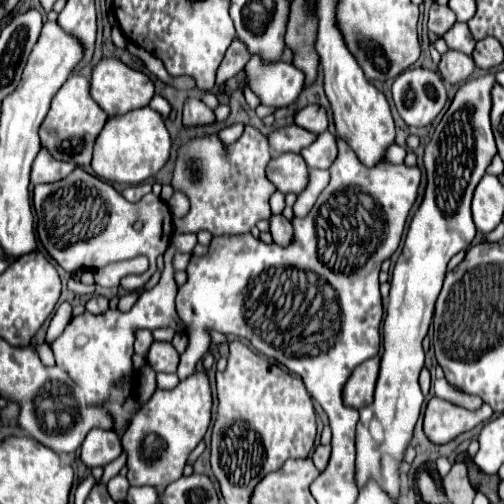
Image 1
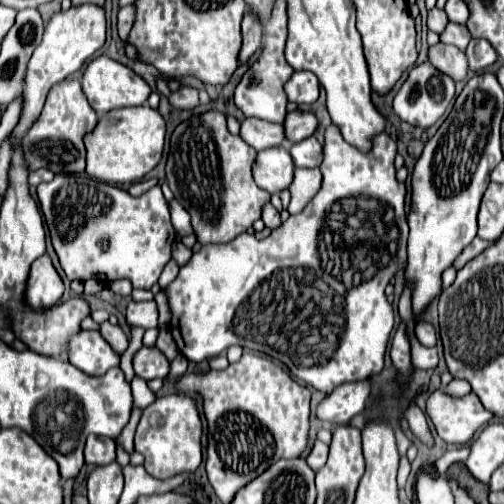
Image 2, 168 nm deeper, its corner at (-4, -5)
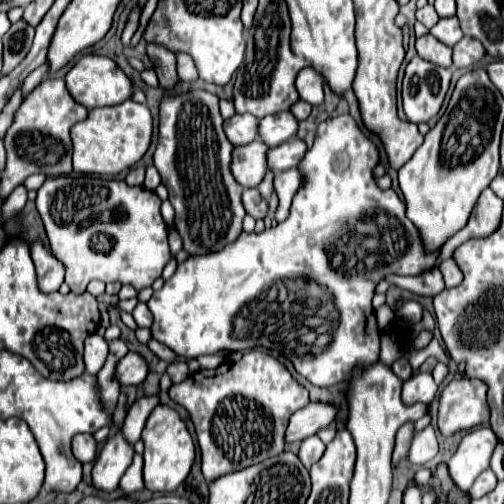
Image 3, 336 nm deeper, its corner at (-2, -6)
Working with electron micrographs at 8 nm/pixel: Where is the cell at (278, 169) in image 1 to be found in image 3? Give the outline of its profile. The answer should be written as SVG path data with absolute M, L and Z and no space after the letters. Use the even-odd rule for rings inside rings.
M254 140L246 146L236 146L232 154L232 174L236 182L244 188L258 188L264 176L270 172L266 168L268 146L262 140Z

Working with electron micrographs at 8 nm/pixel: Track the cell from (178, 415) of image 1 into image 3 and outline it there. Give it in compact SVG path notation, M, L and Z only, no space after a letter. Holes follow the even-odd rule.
M156 406L146 420L148 424L142 430L144 442L144 484L152 492L172 492L176 490L194 464L194 440L180 418L180 414L170 406Z

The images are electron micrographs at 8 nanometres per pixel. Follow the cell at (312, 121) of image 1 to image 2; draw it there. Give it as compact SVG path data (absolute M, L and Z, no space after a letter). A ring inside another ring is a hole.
M290 111L282 123L284 127L284 135L286 135L286 141L288 143L298 143L306 137L310 137L316 129L318 121L312 113L306 113L306 111Z

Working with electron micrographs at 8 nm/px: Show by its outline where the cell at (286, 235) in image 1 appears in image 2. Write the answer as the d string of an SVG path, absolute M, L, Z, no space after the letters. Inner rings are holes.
M266 203L264 207L262 207L262 217L260 217L262 221L264 221L264 225L266 227L270 227L270 229L276 229L282 221L280 221L280 213L272 207L272 203Z

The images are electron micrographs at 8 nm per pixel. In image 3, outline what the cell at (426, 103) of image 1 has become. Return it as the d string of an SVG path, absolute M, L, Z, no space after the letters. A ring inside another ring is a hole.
M420 56L412 58L402 82L402 102L410 122L428 122L440 112L450 86L450 76L452 70L434 66Z

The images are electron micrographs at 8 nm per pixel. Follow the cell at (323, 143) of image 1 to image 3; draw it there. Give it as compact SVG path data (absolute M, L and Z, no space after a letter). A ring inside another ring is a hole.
M290 138L288 142L270 148L268 150L268 166L272 172L282 172L288 168L298 166L298 162L302 162L302 158L306 156L306 142L300 138Z

